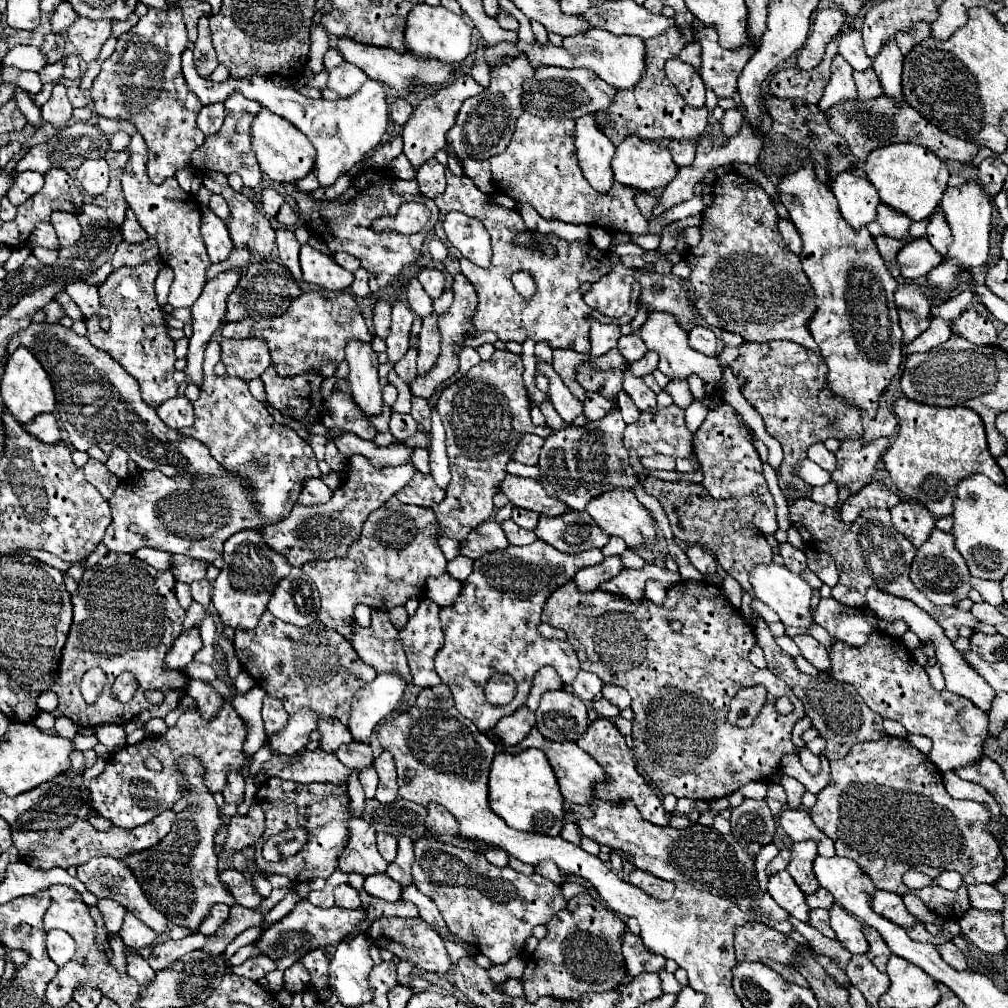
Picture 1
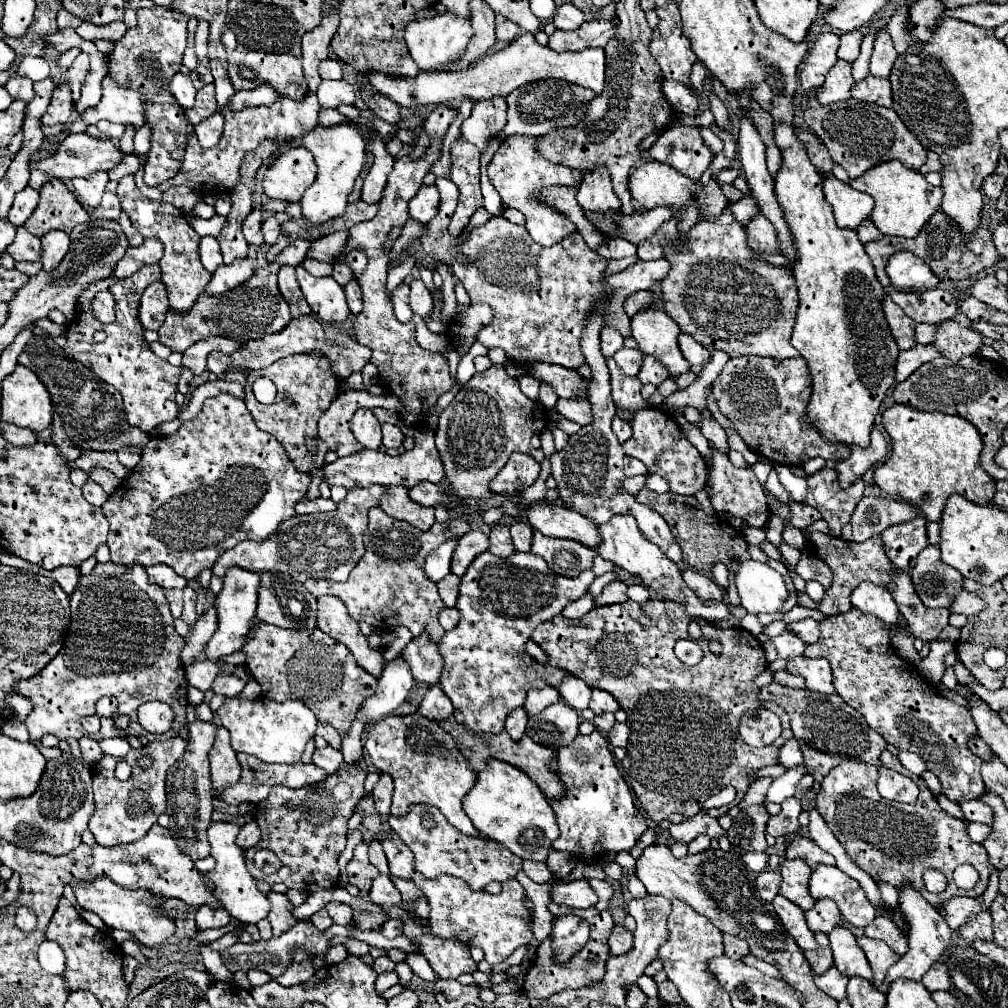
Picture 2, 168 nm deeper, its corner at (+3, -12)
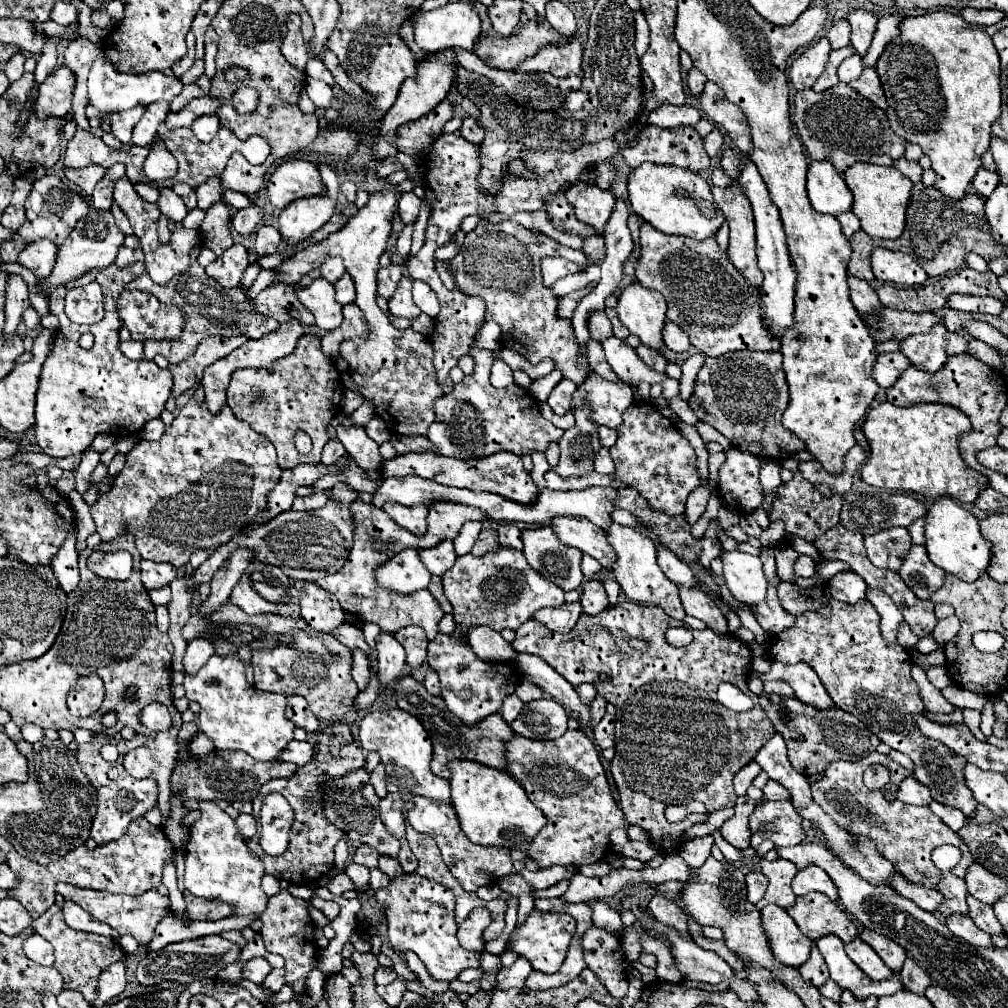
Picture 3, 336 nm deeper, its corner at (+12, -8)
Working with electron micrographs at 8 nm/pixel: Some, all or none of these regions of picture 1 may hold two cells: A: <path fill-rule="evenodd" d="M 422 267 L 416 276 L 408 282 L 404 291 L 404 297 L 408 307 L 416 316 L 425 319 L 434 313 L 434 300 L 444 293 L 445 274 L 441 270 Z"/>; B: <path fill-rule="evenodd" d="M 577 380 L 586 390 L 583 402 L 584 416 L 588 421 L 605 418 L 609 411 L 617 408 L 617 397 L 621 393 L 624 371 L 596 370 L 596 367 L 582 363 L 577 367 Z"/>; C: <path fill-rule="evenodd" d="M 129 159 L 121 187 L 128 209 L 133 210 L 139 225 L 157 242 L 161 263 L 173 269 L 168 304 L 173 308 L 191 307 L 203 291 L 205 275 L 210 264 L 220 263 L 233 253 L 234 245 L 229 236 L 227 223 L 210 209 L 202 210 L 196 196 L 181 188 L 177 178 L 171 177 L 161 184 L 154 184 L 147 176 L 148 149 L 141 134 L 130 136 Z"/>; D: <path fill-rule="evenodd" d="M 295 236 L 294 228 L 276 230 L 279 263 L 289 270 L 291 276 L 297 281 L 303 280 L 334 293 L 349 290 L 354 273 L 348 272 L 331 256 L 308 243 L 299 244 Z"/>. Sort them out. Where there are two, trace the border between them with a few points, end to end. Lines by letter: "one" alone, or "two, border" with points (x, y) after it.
A: two, border (416, 276), (424, 291), (433, 301)
B: two, border (586, 393), (588, 391), (595, 392), (615, 402)
C: two, border (203, 211), (199, 222), (199, 231), (211, 263)
D: two, border (302, 245), (299, 248), (299, 269), (302, 279)

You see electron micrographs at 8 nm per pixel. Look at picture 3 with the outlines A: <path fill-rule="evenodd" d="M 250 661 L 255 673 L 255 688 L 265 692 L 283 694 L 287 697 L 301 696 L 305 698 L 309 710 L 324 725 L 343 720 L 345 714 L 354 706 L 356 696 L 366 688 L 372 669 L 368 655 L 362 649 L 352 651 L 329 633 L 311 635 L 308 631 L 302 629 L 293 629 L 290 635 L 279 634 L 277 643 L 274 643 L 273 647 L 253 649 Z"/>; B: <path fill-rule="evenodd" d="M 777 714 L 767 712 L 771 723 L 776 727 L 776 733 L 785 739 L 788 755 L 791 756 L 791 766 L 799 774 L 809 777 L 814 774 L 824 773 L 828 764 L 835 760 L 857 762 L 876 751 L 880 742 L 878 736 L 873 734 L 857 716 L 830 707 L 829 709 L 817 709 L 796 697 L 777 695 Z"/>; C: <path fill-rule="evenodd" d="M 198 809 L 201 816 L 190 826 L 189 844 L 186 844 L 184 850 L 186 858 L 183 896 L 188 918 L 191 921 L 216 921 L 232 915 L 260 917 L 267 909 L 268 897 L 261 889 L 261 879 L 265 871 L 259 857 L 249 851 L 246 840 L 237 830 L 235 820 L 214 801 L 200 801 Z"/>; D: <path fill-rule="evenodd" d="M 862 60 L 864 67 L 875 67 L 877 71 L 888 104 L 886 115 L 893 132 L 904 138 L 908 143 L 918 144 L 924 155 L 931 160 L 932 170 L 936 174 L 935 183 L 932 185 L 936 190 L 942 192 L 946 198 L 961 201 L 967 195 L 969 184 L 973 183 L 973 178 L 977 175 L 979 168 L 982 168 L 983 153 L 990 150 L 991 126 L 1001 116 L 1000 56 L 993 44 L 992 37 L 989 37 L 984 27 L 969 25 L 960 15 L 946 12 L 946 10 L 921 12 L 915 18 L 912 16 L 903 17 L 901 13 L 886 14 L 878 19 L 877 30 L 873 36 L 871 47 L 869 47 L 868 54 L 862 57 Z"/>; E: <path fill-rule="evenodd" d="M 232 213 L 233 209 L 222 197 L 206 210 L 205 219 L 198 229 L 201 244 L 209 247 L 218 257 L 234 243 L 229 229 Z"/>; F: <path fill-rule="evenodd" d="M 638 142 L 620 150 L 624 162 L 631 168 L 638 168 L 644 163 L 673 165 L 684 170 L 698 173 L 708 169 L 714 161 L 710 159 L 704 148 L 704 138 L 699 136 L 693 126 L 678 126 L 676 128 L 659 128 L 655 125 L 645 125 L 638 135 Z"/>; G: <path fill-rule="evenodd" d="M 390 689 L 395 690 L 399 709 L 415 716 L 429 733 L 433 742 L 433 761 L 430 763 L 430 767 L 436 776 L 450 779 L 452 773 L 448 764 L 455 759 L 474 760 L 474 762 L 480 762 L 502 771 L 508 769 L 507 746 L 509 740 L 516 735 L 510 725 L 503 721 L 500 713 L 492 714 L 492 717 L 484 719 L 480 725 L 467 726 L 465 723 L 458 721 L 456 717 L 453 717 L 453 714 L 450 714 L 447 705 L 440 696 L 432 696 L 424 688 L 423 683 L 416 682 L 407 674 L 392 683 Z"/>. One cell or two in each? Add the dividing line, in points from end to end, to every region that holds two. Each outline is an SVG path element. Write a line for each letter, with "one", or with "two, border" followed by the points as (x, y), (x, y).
A: two, border (352, 651), (351, 676), (360, 690)
B: one
C: two, border (185, 889), (201, 897), (222, 901), (229, 907), (232, 914)
D: two, border (904, 17), (899, 25), (899, 34), (884, 48), (876, 60), (875, 66)
E: one
F: one
G: one

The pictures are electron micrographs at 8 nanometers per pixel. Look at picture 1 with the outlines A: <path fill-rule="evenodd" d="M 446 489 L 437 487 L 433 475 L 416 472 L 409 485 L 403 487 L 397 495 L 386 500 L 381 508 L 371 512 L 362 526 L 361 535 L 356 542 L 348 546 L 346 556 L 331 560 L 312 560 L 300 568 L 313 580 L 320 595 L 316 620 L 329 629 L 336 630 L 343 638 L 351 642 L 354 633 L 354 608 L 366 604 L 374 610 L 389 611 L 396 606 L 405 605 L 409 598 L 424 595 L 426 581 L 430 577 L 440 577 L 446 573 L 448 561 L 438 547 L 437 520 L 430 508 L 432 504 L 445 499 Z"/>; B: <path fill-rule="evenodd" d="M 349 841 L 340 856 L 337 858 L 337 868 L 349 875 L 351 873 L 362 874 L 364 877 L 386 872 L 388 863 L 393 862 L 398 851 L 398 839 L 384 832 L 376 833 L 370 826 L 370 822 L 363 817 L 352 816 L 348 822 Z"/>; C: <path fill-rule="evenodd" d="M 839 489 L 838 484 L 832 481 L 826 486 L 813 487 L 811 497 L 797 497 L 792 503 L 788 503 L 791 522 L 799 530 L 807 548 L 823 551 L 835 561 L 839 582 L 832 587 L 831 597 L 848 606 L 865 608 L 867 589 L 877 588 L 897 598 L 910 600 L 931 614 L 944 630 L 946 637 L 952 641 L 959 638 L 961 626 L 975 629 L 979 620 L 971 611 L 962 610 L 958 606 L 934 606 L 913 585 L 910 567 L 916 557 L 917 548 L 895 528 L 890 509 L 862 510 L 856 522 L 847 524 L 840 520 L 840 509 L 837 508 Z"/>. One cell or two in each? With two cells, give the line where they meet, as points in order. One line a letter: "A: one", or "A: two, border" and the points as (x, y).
A: two, border (396, 495), (404, 503), (429, 507)
B: two, border (376, 833), (376, 848), (380, 855), (388, 862)
C: two, border (809, 497), (819, 503), (836, 507)

